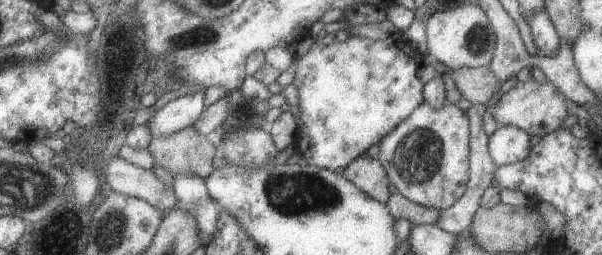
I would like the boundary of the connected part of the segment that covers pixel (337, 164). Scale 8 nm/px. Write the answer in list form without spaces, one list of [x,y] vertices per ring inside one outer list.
[[[399,31],[385,40],[349,35],[345,42],[317,42],[298,59],[293,69],[292,84],[297,90],[297,107],[302,124],[296,126],[295,141],[292,144],[294,152],[301,155],[302,163],[306,165],[342,175],[353,158],[366,154],[369,146],[379,144],[381,138],[389,134],[389,130],[393,130],[424,102],[424,84],[417,78],[417,68],[423,64],[422,55],[403,40]]]

